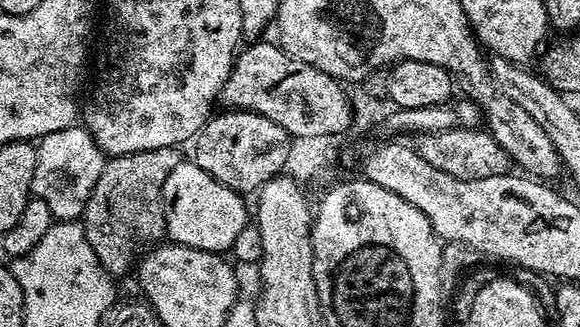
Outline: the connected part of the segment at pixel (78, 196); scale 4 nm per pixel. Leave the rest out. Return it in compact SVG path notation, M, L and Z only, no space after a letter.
M74 123L63 131L51 131L51 135L36 142L37 158L35 175L31 179L32 196L43 199L51 207L57 221L77 221L84 214L87 199L103 171L107 157L85 130L84 124Z

